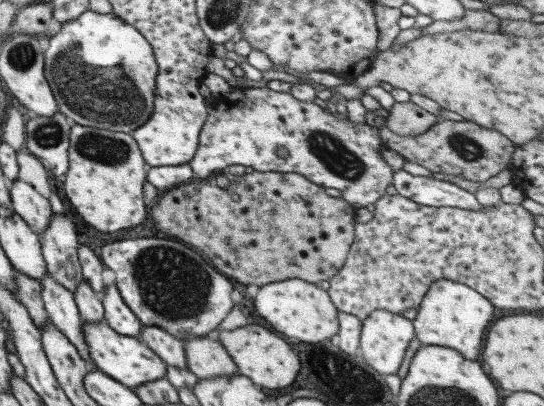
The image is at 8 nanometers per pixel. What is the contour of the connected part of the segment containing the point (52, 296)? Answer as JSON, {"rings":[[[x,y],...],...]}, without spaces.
{"rings":[[[47,271],[39,279],[39,283],[42,290],[40,298],[47,313],[47,319],[74,345],[79,356],[87,363],[88,371],[96,370],[85,346],[81,332],[83,321],[73,300],[73,293],[66,291],[67,289],[62,287]]]}

